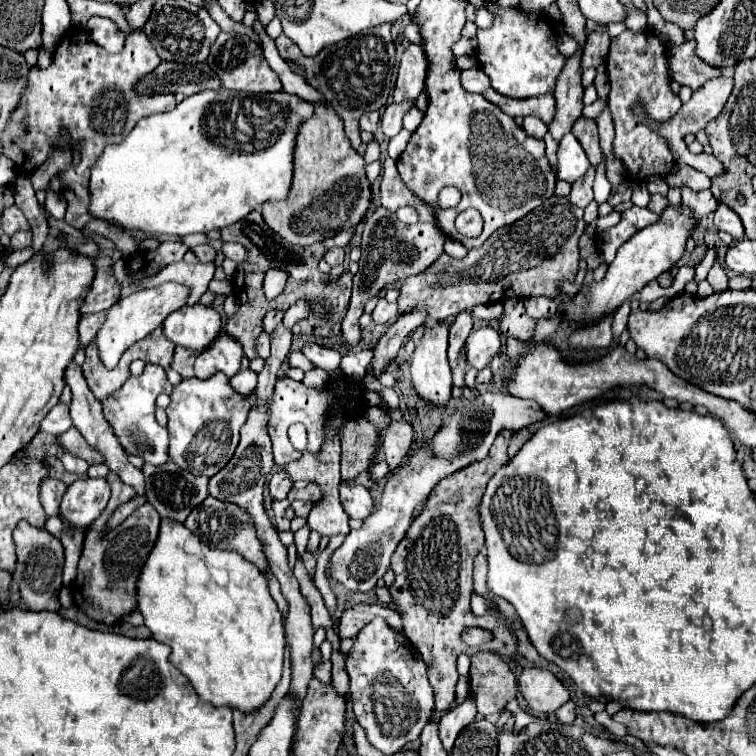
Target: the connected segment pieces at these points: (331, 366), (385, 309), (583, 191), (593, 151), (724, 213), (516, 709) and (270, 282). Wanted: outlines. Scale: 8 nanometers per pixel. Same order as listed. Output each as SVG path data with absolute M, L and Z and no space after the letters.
M306 344L304 350L302 350L304 356L308 356L318 368L326 370L326 372L332 372L336 368L340 368L340 354L336 350L330 350L330 348L322 348L322 346L316 346L316 344Z
M380 298L372 312L372 320L376 324L392 324L396 320L396 304L390 304L384 298Z
M590 168L580 180L576 180L572 184L572 192L570 192L570 202L578 204L580 208L586 208L594 196L592 196L592 182L594 182L594 170Z
M578 118L572 126L572 134L578 138L578 142L582 144L590 164L596 168L602 162L602 150L598 144L598 128L594 120L586 120L586 118Z
M718 204L716 212L714 212L714 226L716 226L716 230L728 232L734 240L740 240L744 236L744 228L742 228L738 214L734 210L730 210L726 204Z
M514 699L510 701L505 709L510 711L514 717L515 717L515 724L514 729L515 730L521 730L525 728L527 725L533 722L538 722L540 719L538 717L532 716L525 711L523 711L519 705L517 704L517 700Z
M270 270L270 272L266 274L266 280L264 280L266 298L272 300L272 298L276 298L278 294L282 294L284 284L286 284L286 274L284 274L282 270Z

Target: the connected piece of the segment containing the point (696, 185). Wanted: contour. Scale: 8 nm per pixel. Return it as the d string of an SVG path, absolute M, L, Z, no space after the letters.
M677 164L665 180L669 187L679 189L688 186L694 191L701 191L711 187L711 180L705 174L685 164Z

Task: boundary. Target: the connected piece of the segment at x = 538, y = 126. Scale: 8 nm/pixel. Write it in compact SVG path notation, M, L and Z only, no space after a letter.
M528 116L528 118L524 118L522 128L524 128L530 136L534 136L534 138L544 138L544 134L548 132L548 128L546 128L536 116Z

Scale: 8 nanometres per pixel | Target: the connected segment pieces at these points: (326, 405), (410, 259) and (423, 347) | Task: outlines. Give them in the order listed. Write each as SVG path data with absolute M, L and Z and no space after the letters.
M288 376L278 378L276 390L274 390L274 400L270 404L270 422L268 422L268 434L270 434L272 450L274 450L274 462L276 464L288 464L288 462L294 462L302 456L298 450L292 448L292 444L288 440L288 428L294 422L302 422L306 426L306 430L308 430L308 450L318 452L320 446L324 444L324 424L326 424L326 418L330 414L330 404L340 400L340 404L344 402L342 404L344 412L350 412L352 408L358 406L360 396L362 396L362 390L354 388L354 382L350 378L342 378L334 384L328 384L322 390L310 390L302 382L296 382Z
M378 206L364 222L362 232L362 258L360 258L360 270L354 276L354 288L352 288L352 300L348 314L342 322L342 334L346 344L358 346L360 342L360 324L358 318L364 312L364 306L370 298L374 298L380 290L386 286L392 286L396 282L406 280L408 276L424 272L432 262L438 260L438 256L444 252L444 240L446 236L436 224L414 224L406 226L402 224L394 212L388 212L386 208Z
M438 322L432 328L426 328L424 336L420 338L414 354L412 354L412 384L420 398L432 404L446 404L452 396L452 370L448 366L446 348L448 348L448 326L450 322Z

